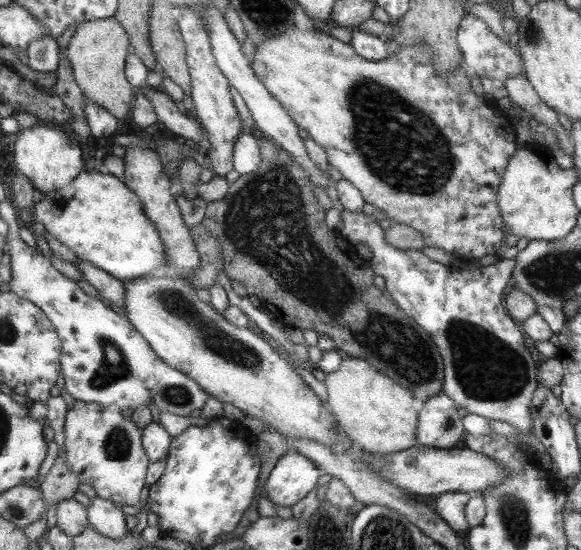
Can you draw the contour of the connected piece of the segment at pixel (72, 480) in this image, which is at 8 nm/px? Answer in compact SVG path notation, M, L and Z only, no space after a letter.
M62 453L57 457L56 463L54 463L50 472L39 479L39 483L41 493L44 495L47 512L50 505L73 498L78 485L82 481L78 480L76 475L70 472L66 464L66 453Z

